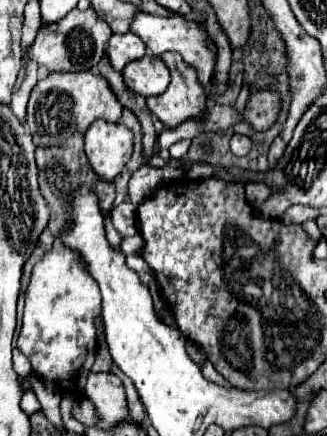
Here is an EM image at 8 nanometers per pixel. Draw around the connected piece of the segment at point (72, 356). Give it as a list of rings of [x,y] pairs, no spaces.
[[[59,240],[53,242],[53,248],[45,252],[45,256],[35,264],[33,276],[25,294],[25,312],[23,312],[23,326],[17,338],[17,348],[29,358],[33,366],[33,374],[43,376],[51,382],[61,382],[61,378],[69,378],[69,382],[61,382],[63,386],[83,392],[87,374],[95,362],[97,354],[97,338],[95,338],[95,316],[101,314],[101,294],[97,282],[81,268],[77,254],[65,248]]]

